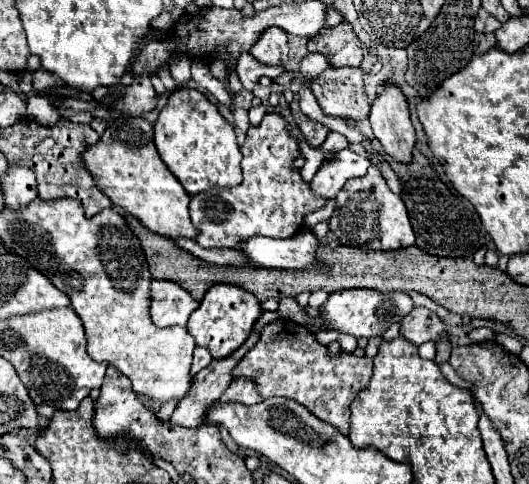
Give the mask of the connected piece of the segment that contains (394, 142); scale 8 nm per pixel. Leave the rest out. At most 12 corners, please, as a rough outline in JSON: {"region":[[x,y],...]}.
{"region":[[394,81],[370,111],[374,137],[400,163],[416,143],[408,103]]}

